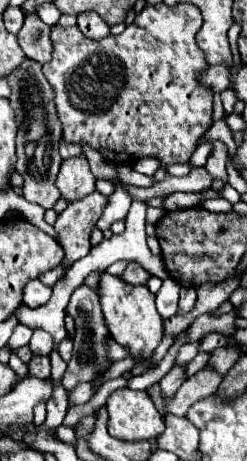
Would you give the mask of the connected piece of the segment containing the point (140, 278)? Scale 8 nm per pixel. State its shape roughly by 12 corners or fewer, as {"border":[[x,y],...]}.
{"border":[[128,263],[122,279],[146,285],[150,273],[138,263]]}

